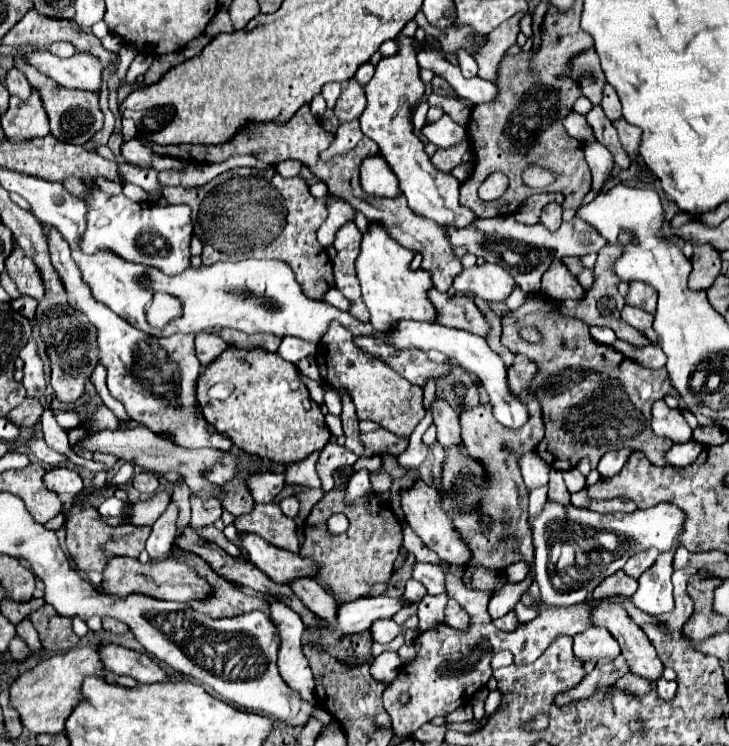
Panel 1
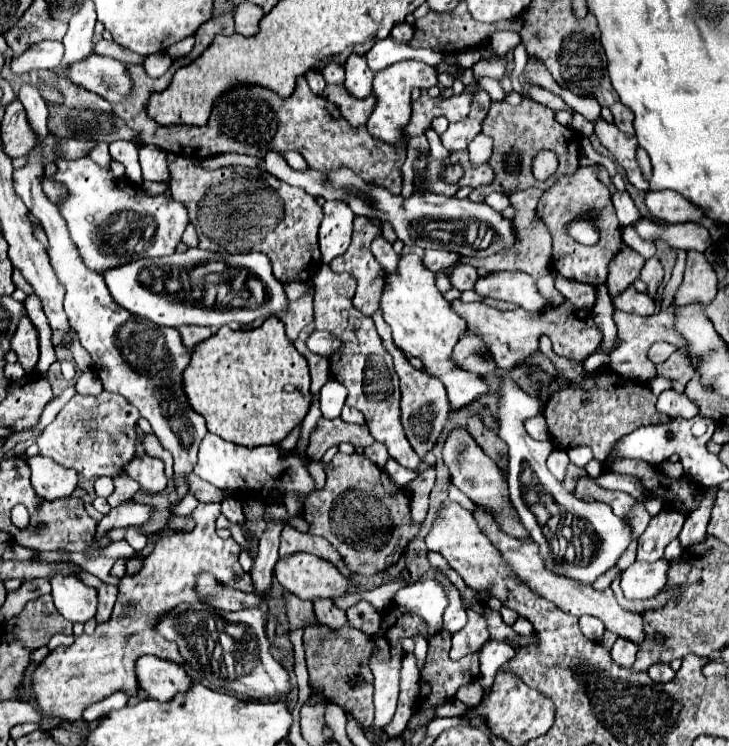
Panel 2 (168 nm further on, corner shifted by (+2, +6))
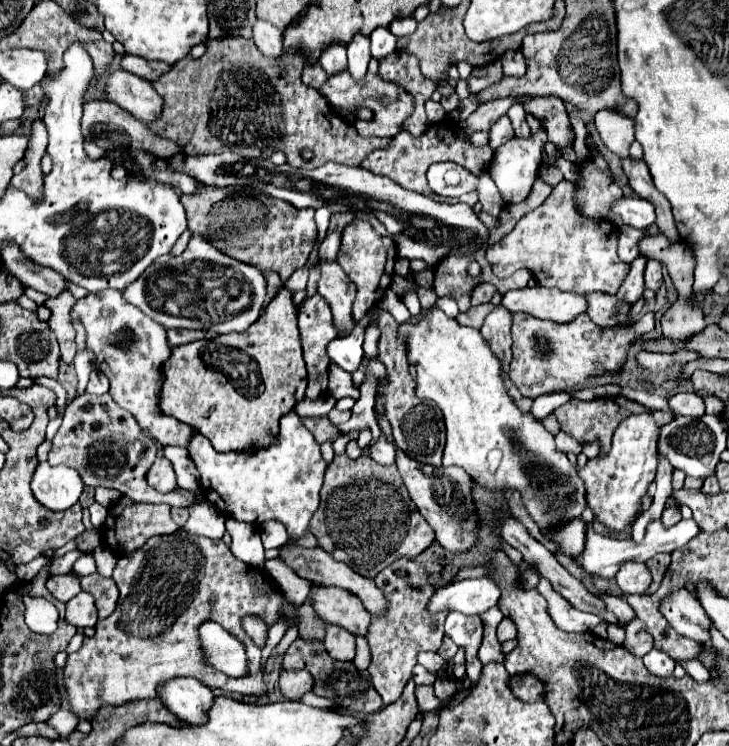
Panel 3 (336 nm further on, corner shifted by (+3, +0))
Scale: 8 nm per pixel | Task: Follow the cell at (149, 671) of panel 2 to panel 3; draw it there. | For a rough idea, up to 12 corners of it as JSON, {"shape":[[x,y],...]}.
{"shape":[[172,679],[162,699],[184,723],[204,725],[216,695],[198,679]]}

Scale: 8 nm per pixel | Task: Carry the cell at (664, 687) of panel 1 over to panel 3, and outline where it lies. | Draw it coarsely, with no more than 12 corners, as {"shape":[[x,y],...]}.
{"shape":[[652,649],[644,659],[646,669],[670,677],[676,661],[666,651]]}

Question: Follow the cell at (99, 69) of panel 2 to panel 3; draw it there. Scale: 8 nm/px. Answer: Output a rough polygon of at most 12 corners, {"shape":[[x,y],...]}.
{"shape":[[110,73],[110,101],[136,119],[162,115],[162,97],[134,73]]}

